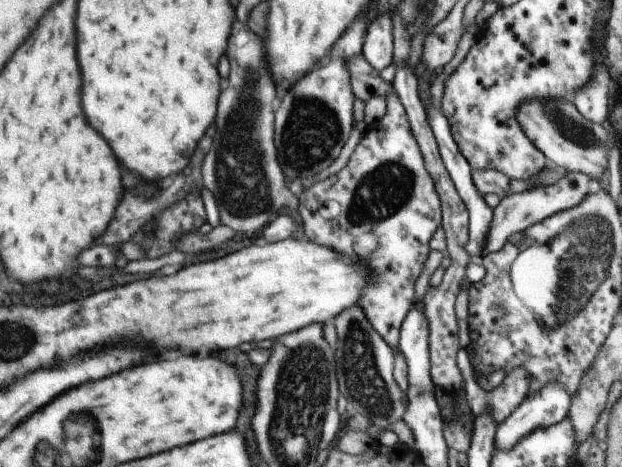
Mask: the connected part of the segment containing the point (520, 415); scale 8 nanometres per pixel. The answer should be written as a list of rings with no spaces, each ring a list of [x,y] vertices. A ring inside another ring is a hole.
[[[548,383],[537,393],[525,396],[514,412],[511,412],[508,418],[505,418],[500,424],[497,424],[493,440],[494,449],[499,451],[512,450],[522,437],[530,434],[534,429],[558,424],[567,416],[570,399],[568,393],[560,385],[554,383]]]

